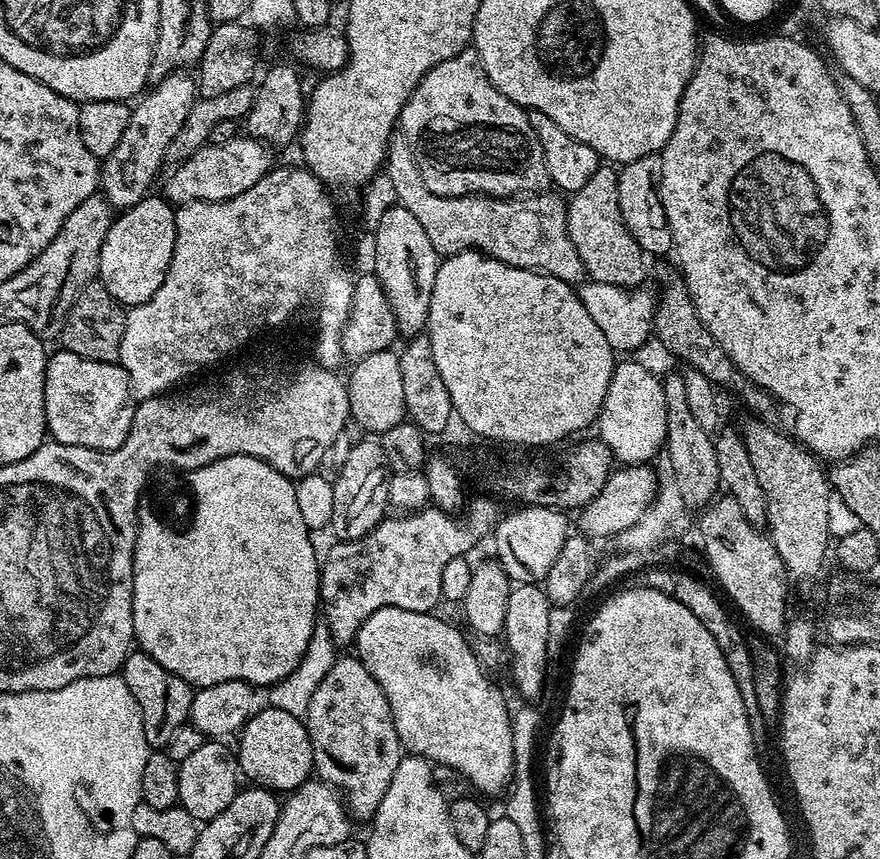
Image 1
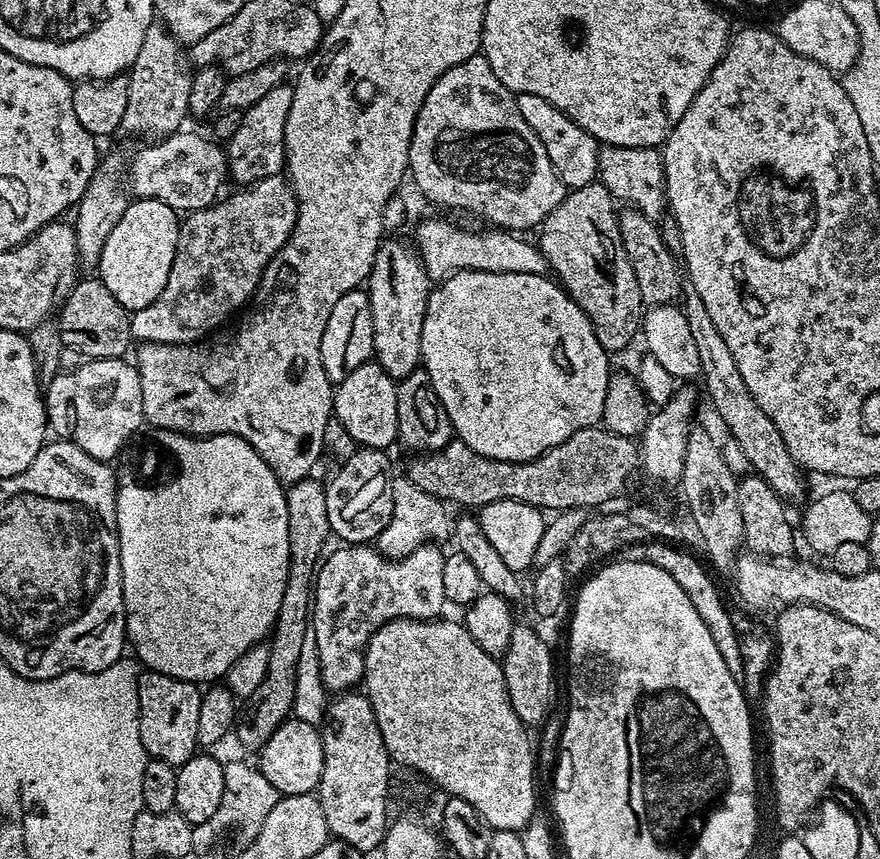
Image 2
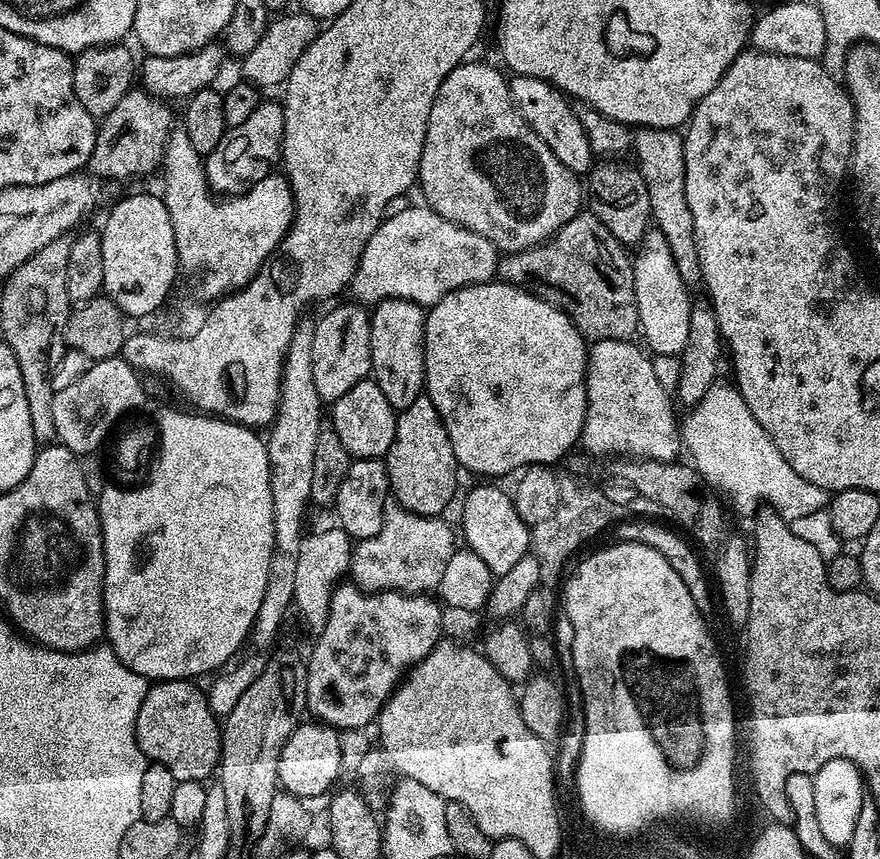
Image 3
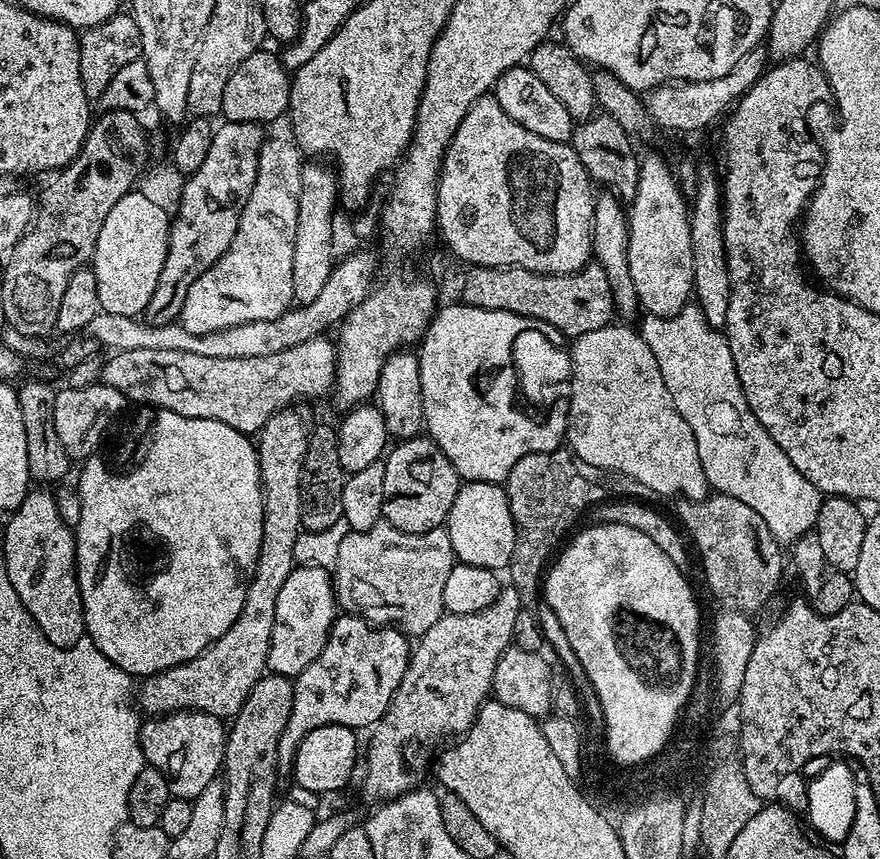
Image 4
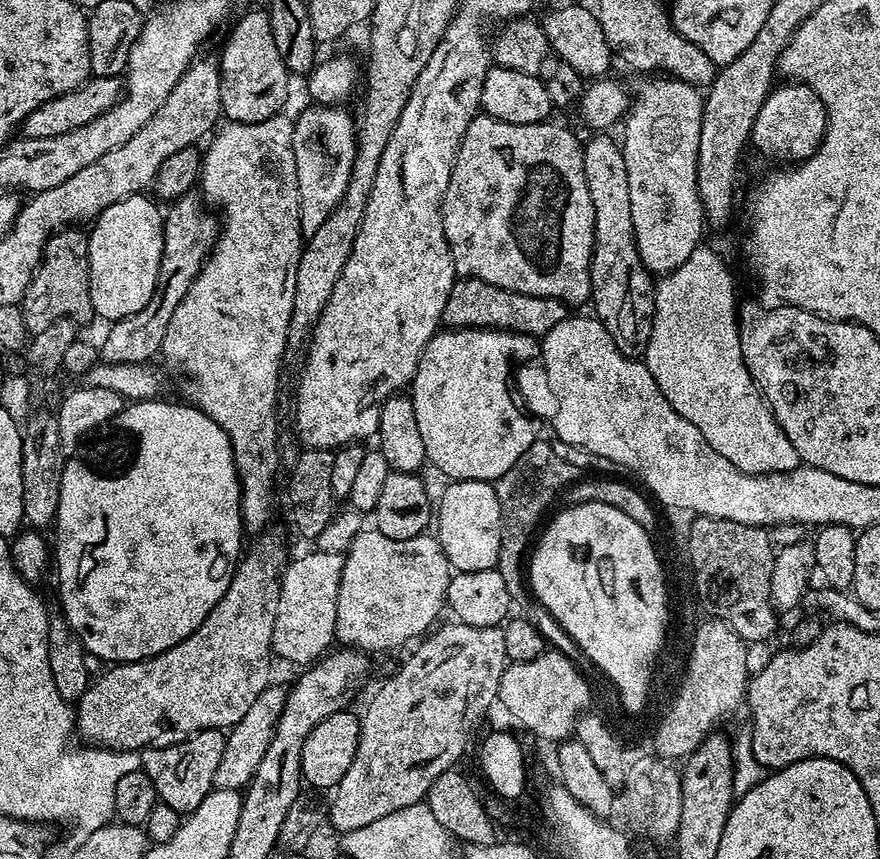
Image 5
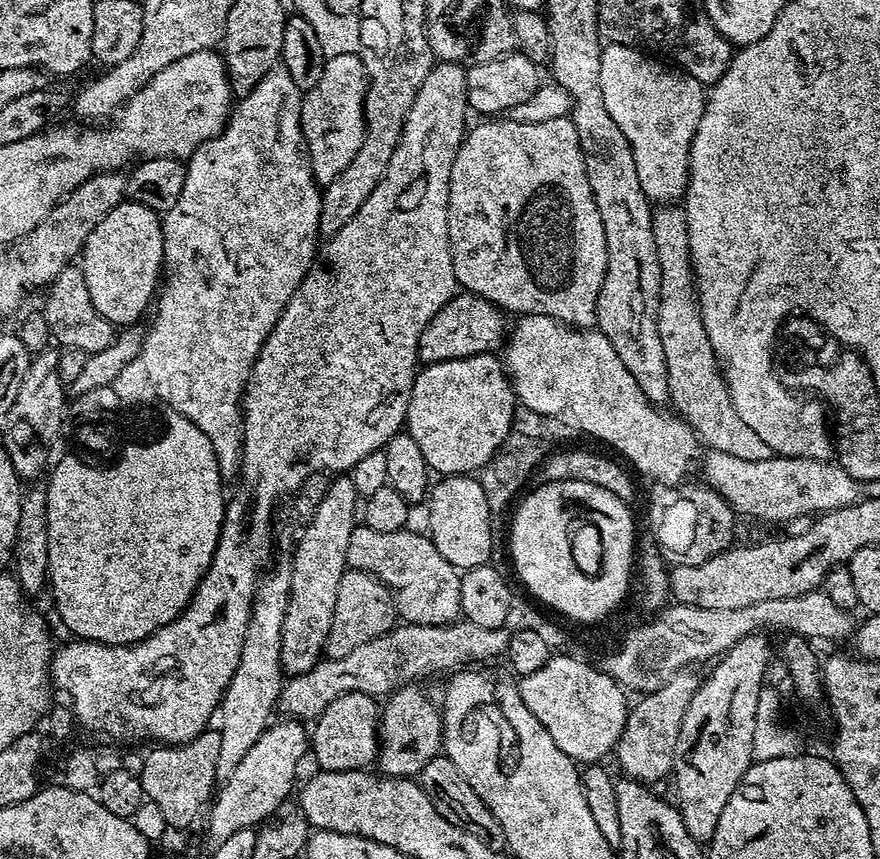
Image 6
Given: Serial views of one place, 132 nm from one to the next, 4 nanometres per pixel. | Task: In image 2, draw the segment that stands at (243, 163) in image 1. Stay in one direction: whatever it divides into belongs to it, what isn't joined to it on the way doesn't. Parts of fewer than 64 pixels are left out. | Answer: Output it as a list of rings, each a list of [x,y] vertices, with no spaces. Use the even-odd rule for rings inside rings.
[[[188,131],[173,132],[170,136],[157,139],[136,157],[131,157],[126,188],[133,197],[166,202],[166,206],[173,208],[177,214],[197,212],[216,203],[221,195],[220,187],[228,176],[225,149],[207,135],[199,136],[196,132]]]

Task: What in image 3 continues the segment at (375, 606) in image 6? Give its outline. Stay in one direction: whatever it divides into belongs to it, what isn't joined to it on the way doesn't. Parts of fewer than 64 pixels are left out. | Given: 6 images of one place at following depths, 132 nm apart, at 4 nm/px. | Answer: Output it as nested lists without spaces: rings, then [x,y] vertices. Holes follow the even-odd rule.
[[[389,502],[384,508],[382,530],[374,538],[359,541],[353,547],[350,580],[364,592],[428,594],[439,589],[446,562],[450,562],[457,547],[457,533],[456,536],[452,533],[444,518],[419,516],[400,504]]]

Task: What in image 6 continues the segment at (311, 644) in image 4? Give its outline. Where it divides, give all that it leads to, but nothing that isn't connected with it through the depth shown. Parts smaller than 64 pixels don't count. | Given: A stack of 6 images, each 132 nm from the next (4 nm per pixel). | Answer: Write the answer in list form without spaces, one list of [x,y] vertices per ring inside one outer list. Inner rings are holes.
[[[358,526],[350,534],[350,547],[346,550],[348,568],[369,572],[392,590],[396,610],[401,621],[410,624],[451,624],[461,619],[461,573],[442,554],[427,535],[401,530],[383,532]]]

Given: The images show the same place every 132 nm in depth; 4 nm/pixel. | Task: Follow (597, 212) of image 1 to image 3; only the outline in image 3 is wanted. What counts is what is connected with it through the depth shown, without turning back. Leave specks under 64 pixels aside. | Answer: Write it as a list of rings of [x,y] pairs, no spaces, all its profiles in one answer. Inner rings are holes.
[[[582,210],[543,244],[501,255],[498,276],[503,283],[522,288],[525,292],[533,292],[538,298],[562,310],[575,322],[576,329],[584,335],[585,341],[627,340],[637,335],[640,326],[632,261],[629,249],[620,244],[618,238],[614,238],[614,234],[602,226],[602,222],[598,222],[596,215],[590,210]]]

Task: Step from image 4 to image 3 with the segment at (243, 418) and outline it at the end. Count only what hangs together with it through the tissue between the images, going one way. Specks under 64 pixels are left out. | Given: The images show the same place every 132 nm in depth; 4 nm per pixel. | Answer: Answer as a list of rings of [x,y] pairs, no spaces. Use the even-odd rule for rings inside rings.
[[[357,302],[350,304],[340,304],[333,312],[328,312],[324,317],[316,320],[314,330],[314,386],[320,396],[321,401],[331,402],[337,400],[350,390],[351,386],[356,385],[360,380],[367,379],[372,369],[372,351],[370,350],[370,330],[372,321],[370,312],[365,305]]]

